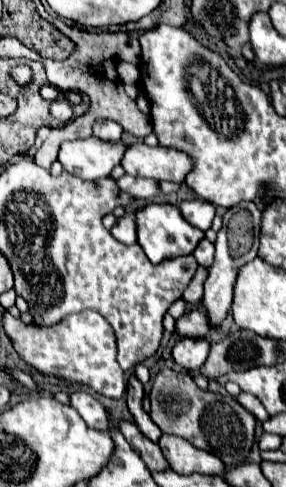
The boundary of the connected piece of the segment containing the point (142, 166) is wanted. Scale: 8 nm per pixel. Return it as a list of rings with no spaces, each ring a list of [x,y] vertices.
[[[134,143],[126,149],[120,165],[128,175],[148,177],[156,181],[182,183],[184,175],[192,169],[192,159],[182,151],[168,147],[148,147],[146,143]]]

